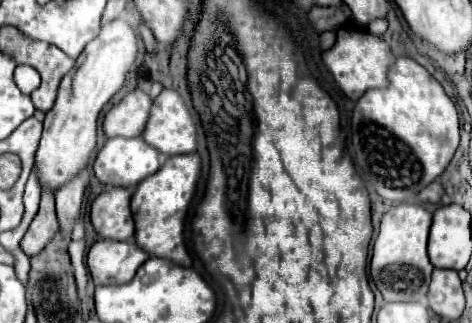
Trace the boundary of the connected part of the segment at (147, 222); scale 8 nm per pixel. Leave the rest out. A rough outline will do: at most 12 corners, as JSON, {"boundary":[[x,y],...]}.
{"boundary":[[198,154],[170,156],[132,194],[136,244],[192,266],[184,218]]}

